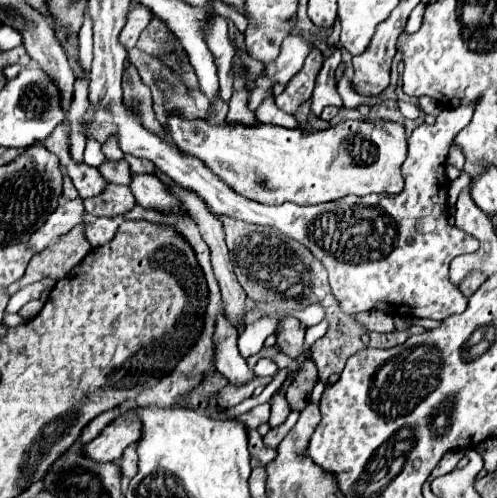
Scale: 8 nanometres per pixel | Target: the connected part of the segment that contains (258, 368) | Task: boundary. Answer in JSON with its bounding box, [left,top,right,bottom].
[254,358,278,376]

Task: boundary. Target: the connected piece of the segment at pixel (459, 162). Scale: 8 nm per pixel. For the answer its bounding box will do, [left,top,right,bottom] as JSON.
[448,142,464,170]

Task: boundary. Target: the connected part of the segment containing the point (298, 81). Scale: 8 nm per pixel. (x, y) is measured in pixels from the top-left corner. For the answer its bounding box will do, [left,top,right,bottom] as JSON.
[276,48,322,114]

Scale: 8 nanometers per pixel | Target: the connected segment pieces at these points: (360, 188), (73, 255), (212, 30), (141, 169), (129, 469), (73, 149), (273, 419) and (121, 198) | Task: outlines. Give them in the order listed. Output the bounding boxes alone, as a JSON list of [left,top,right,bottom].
[[168,116,408,204],[8,224,90,294],[206,16,242,102],[124,156,156,174],[120,446,136,478],[70,134,86,164],[269,391,291,428],[84,184,136,218]]

